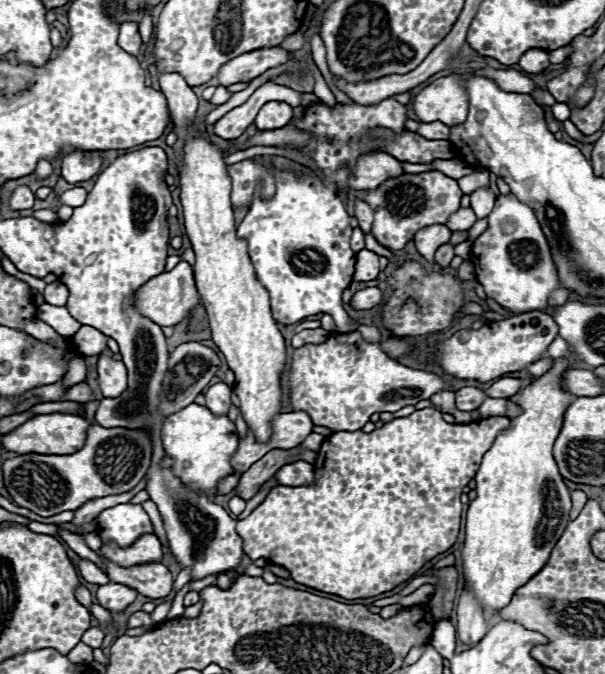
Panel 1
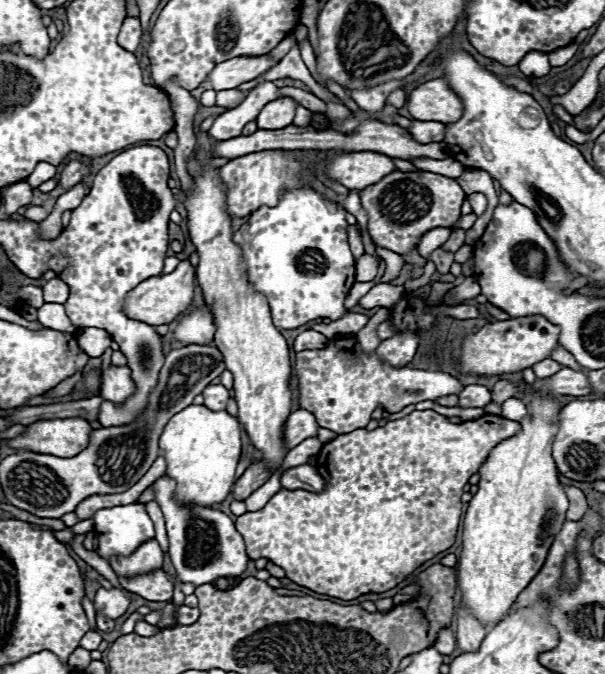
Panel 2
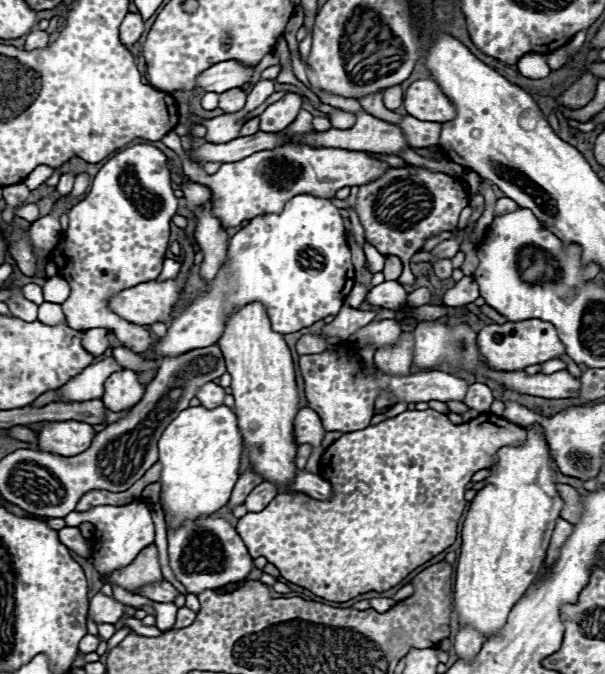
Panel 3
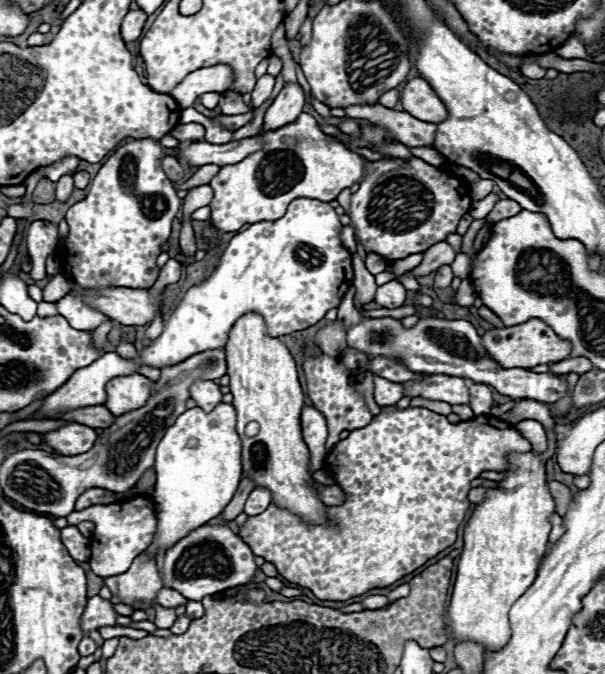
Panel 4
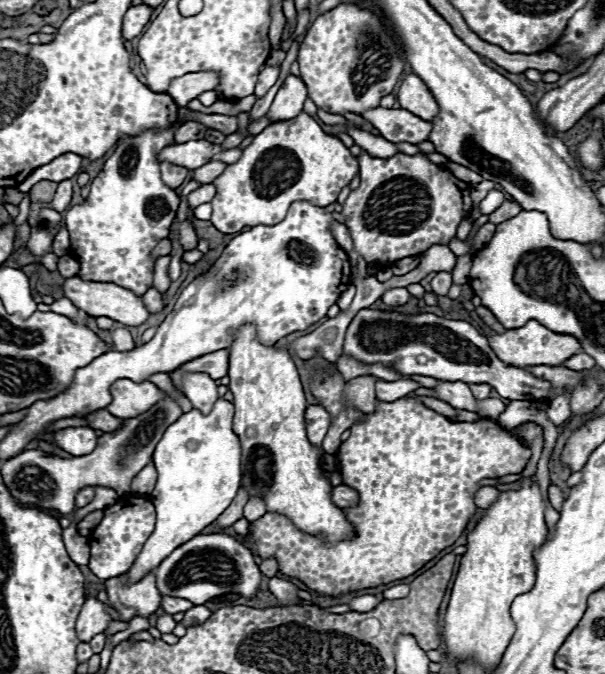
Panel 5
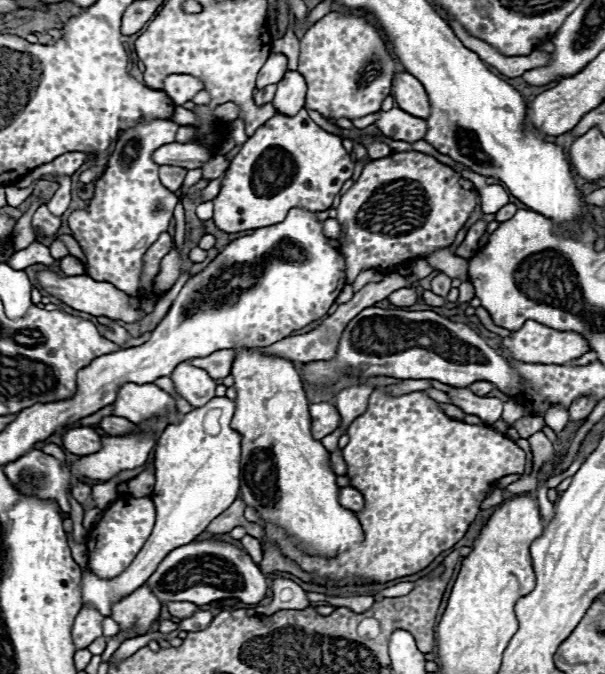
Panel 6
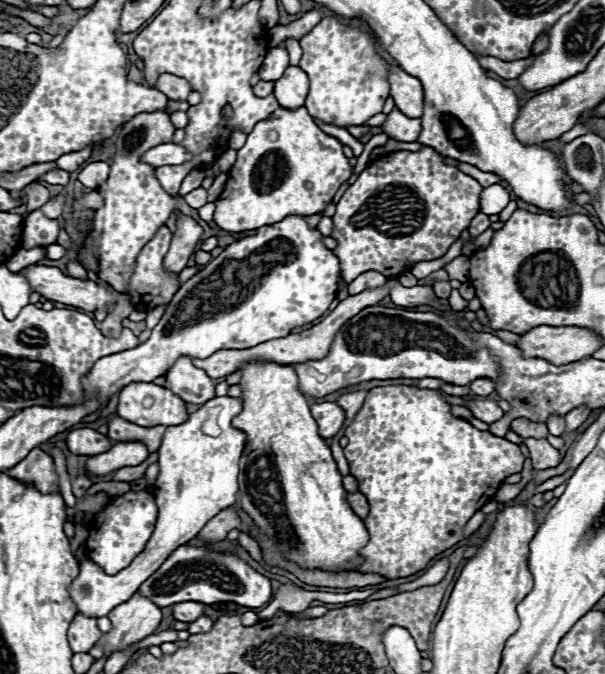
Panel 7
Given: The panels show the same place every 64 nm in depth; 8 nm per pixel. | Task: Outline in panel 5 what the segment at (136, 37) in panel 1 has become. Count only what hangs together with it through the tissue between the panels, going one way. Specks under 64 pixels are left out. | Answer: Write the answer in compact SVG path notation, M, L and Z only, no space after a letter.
M136 4L136 6L130 6L128 12L124 14L124 24L122 24L122 34L126 40L138 36L142 32L142 28L148 24L150 20L150 14L152 14L152 8L146 6L146 4Z

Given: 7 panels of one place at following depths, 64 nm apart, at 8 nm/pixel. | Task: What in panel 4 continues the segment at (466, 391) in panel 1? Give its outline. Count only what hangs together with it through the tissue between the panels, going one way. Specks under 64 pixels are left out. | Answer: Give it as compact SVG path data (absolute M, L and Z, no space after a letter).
M470 384L470 408L476 416L490 414L492 406L492 392L486 384Z

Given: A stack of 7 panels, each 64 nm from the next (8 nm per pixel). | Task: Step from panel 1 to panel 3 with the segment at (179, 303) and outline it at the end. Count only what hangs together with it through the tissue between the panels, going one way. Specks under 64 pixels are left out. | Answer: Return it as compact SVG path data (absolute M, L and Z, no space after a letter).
M187 235L184 236L181 245L185 257L182 270L180 270L180 276L178 276L176 280L166 280L166 282L156 282L156 280L152 280L152 282L138 284L138 286L134 286L134 288L122 290L122 292L118 292L116 296L112 296L112 298L108 300L108 308L110 308L114 314L118 314L120 318L124 318L126 322L136 322L136 324L140 324L140 326L148 326L148 324L154 324L154 322L166 322L166 320L168 320L168 314L172 312L172 308L178 304L178 300L180 300L180 296L182 296L182 286L186 284L188 270L190 270L190 266L194 264L195 251Z

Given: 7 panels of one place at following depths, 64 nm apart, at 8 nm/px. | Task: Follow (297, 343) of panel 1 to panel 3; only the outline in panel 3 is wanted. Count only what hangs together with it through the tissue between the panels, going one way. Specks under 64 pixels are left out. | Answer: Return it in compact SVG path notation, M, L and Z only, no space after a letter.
M306 334L298 340L296 350L298 350L298 354L320 354L320 352L324 352L324 340L320 336Z

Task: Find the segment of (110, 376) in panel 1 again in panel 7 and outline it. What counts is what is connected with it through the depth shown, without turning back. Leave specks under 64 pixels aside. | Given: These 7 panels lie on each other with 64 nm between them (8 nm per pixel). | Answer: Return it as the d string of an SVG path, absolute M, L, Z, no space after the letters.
M154 382L124 386L116 414L138 426L178 426L188 420L186 402Z

